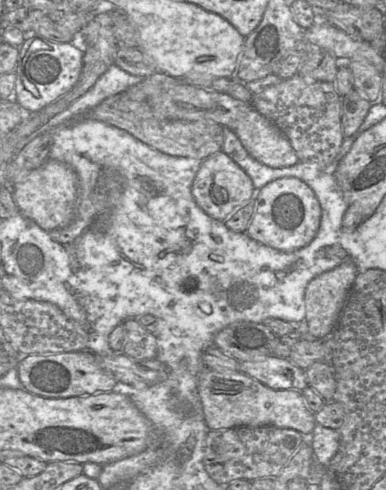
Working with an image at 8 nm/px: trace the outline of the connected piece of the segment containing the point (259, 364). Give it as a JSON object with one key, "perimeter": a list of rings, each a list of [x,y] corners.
{"perimeter":[[[269,355],[259,361],[242,361],[239,371],[273,390],[302,392],[309,386],[305,370],[294,365],[287,358],[274,355]]]}

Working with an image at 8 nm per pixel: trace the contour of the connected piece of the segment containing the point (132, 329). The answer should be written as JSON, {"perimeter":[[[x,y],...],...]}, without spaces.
{"perimeter":[[[127,319],[122,323],[125,334],[123,353],[140,360],[156,359],[157,337],[148,332],[137,319]]]}

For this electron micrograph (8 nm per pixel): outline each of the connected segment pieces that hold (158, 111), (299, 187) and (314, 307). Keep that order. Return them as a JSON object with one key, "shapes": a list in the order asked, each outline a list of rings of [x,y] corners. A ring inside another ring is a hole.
{"shapes":[[[[179,83],[162,94],[153,94],[150,97],[150,107],[160,119],[211,120],[222,127],[230,128],[239,137],[249,154],[269,167],[282,168],[292,166],[299,161],[287,137],[270,120],[262,116],[251,103],[236,99],[228,93]]],[[[295,177],[271,181],[255,194],[255,211],[245,233],[260,244],[282,252],[308,245],[316,236],[321,222],[321,206],[313,190]]],[[[346,260],[337,267],[314,277],[308,283],[304,294],[305,323],[313,338],[325,339],[332,334],[358,273],[354,262]]]]}

